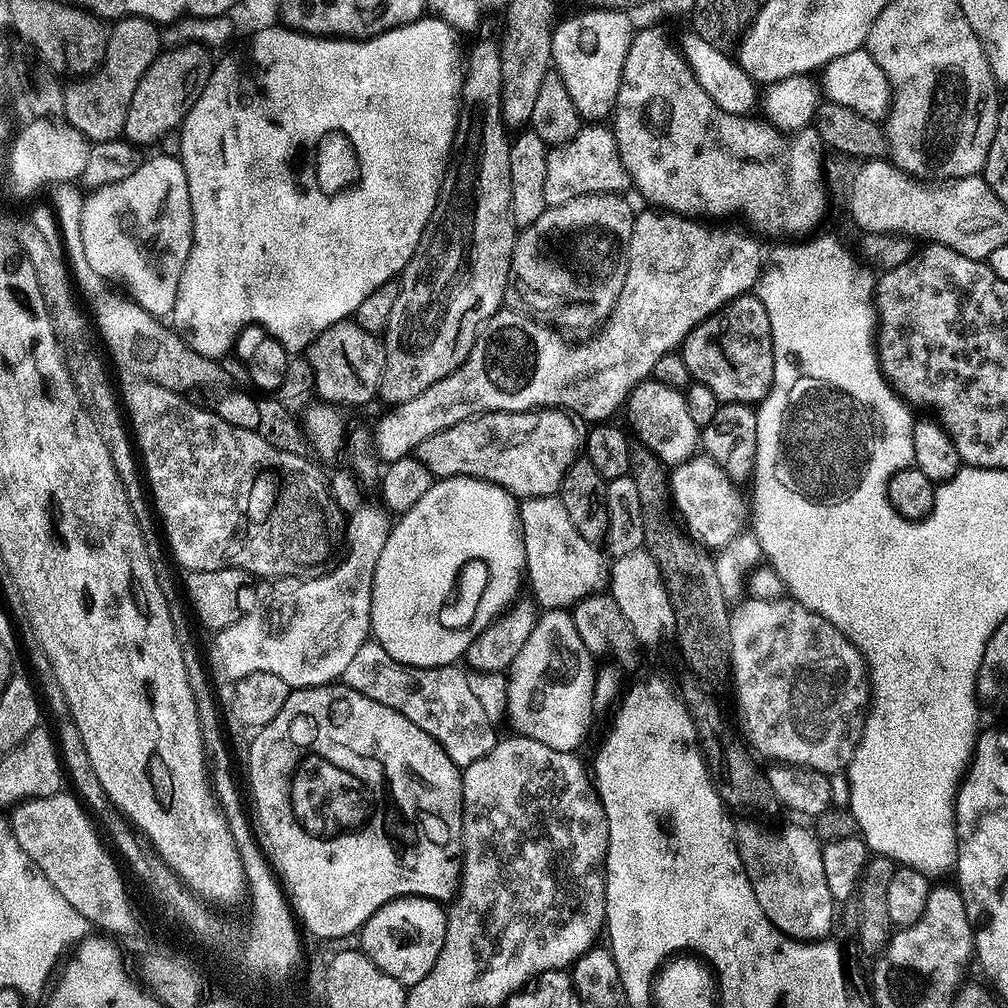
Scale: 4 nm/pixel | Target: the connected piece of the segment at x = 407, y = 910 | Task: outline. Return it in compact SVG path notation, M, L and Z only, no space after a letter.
M404 896L382 906L364 923L358 933L359 947L382 971L390 974L390 978L411 986L422 982L422 978L434 970L434 962L438 962L438 954L442 954L446 942L447 925L448 914L441 901Z

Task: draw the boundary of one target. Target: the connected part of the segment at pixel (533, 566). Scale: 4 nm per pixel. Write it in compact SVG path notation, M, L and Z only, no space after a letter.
M535 496L523 499L518 506L521 532L523 534L524 561L527 583L532 588L531 597L535 603L546 610L562 610L573 607L577 601L599 593L606 584L606 560L599 554L597 545L586 542L574 529L565 506L555 496Z

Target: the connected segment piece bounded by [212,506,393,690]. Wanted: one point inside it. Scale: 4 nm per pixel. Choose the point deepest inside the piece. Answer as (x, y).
(307, 632)

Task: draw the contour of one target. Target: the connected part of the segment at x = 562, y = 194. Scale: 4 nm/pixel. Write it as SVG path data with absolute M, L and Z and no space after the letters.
M584 126L581 127L580 132L574 138L570 138L570 142L565 144L557 144L549 147L548 157L546 158L546 198L544 199L545 205L551 206L553 204L561 204L562 202L570 202L570 198L578 198L579 196L585 196L586 194L606 194L607 192L615 192L617 194L623 193L624 187L629 187L630 179L628 177L628 170L626 166L622 164L622 158L620 157L620 150L616 145L616 136L612 132L611 127L608 126Z

